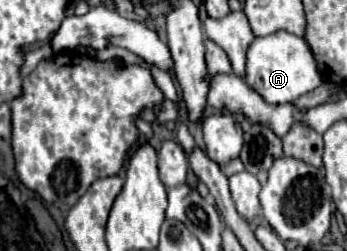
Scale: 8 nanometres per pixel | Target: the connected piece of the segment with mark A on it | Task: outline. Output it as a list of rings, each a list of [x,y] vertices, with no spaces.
[[[276,31],[270,37],[256,37],[250,45],[246,57],[246,83],[270,103],[292,103],[300,95],[316,89],[322,77],[306,41],[288,31]]]

